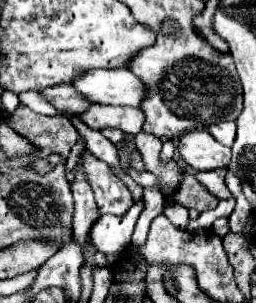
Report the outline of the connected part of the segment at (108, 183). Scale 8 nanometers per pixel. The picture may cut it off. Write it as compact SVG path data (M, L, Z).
M88 151L80 153L78 167L86 171L86 177L90 179L92 191L96 195L96 205L100 213L112 213L112 215L126 215L128 207L132 207L132 193L130 189L112 175L110 167L90 155Z

